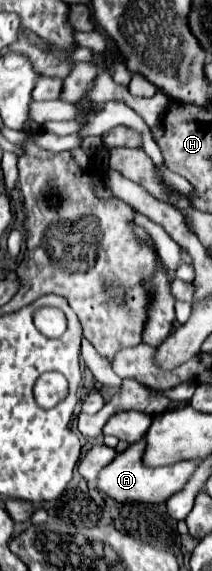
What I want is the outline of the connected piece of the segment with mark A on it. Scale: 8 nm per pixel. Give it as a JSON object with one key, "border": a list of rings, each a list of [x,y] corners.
{"border":[[[145,439],[131,443],[125,451],[117,453],[115,459],[103,467],[103,471],[97,477],[97,487],[111,497],[117,503],[127,503],[127,501],[135,501],[135,503],[163,503],[167,501],[171,495],[175,495],[177,491],[181,491],[187,483],[187,479],[193,475],[195,471],[195,461],[179,461],[175,465],[165,465],[165,467],[155,467],[155,469],[147,469],[147,465],[143,465],[141,455],[143,455],[143,447],[145,447]]]}

